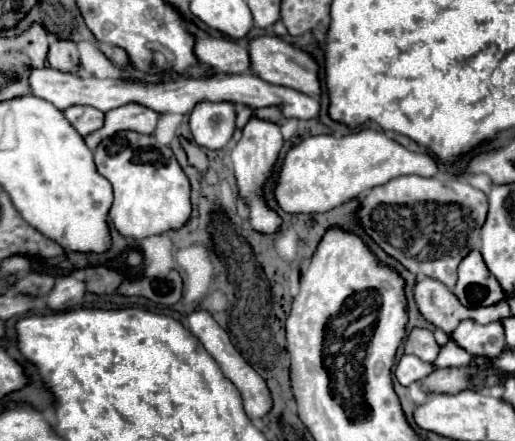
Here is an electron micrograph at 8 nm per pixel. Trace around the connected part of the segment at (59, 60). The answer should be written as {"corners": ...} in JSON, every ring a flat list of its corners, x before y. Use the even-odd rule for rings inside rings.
{"corners":[[54,40,50,44,48,64,60,72,70,72,70,74,78,72,80,70,80,56,78,56,78,48,74,46,74,42]]}

